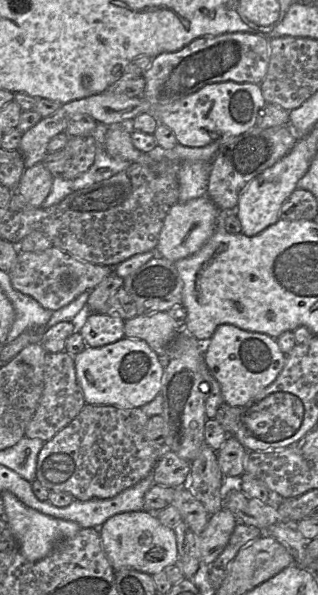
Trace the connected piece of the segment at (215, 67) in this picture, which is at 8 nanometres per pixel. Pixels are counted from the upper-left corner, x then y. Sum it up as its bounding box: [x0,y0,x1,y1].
[143,32,269,105]

